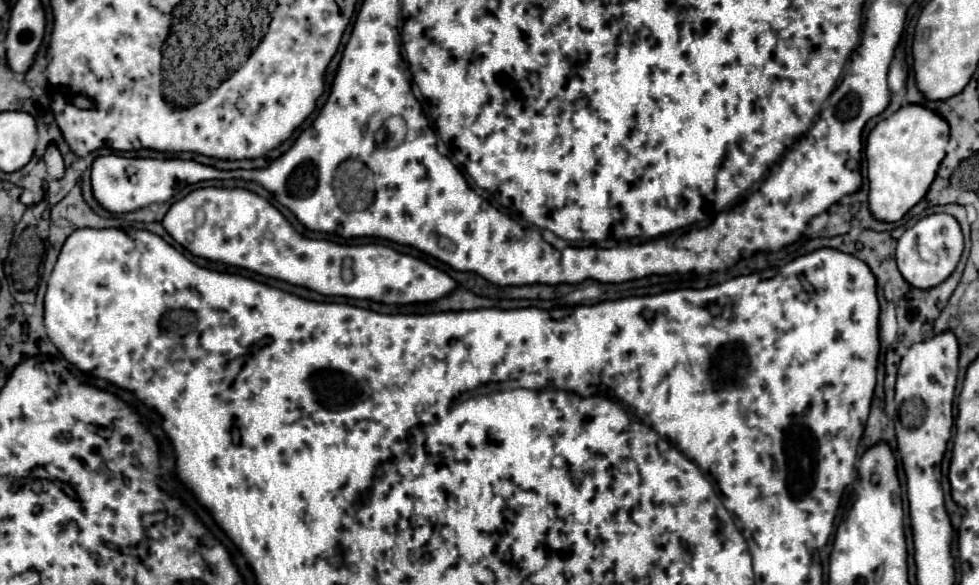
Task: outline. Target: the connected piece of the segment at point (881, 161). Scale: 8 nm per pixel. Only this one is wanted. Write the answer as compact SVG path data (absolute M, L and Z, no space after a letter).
M903 105L897 113L877 123L867 137L869 207L875 219L899 221L929 191L949 143L947 121L923 105Z

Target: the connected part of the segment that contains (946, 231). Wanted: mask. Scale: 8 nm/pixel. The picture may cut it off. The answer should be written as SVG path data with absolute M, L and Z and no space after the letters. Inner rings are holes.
M947 213L927 215L909 227L897 241L895 259L904 280L918 289L931 289L945 281L957 267L963 253L963 233L955 217Z

